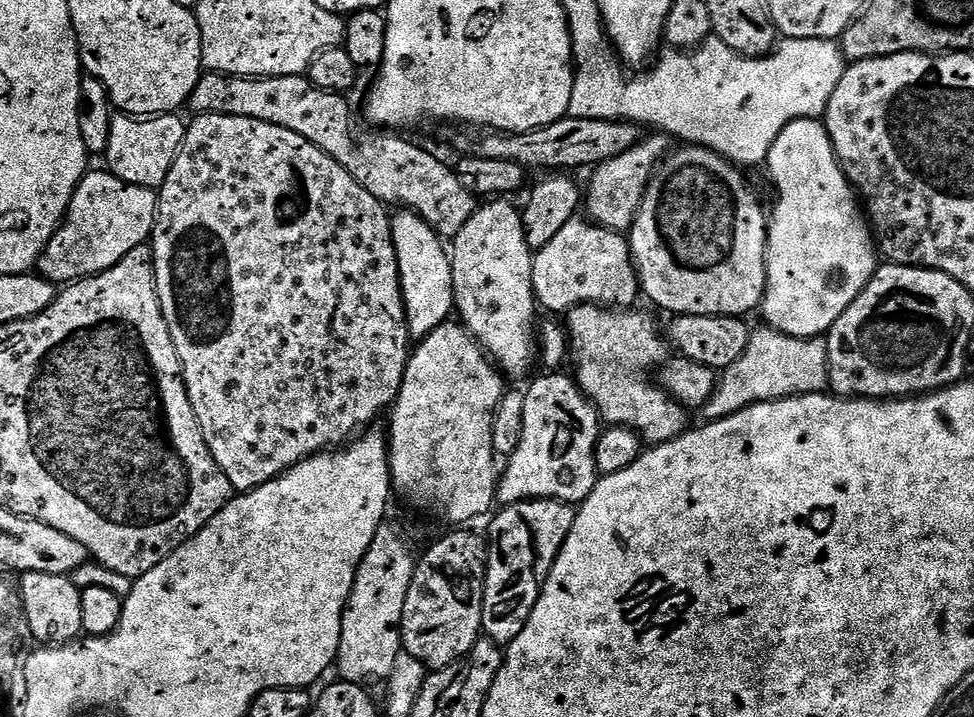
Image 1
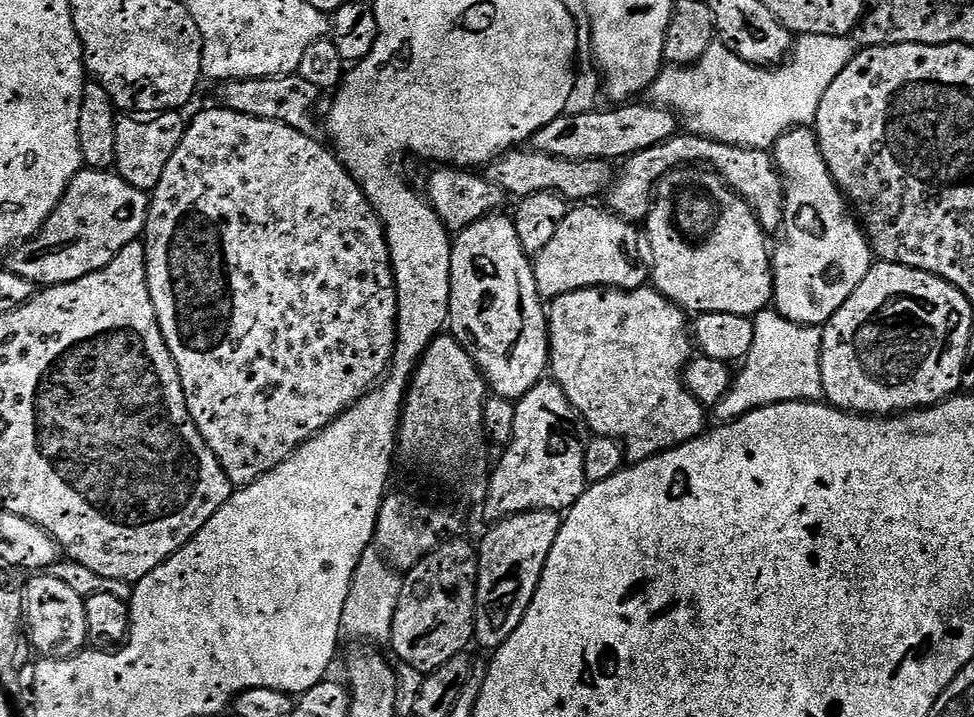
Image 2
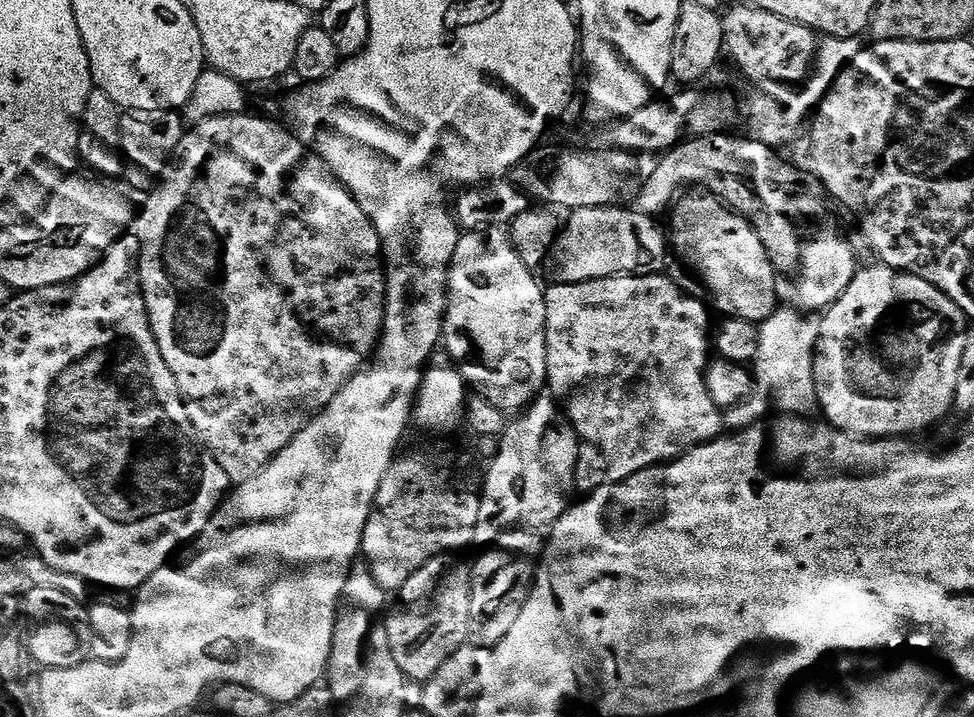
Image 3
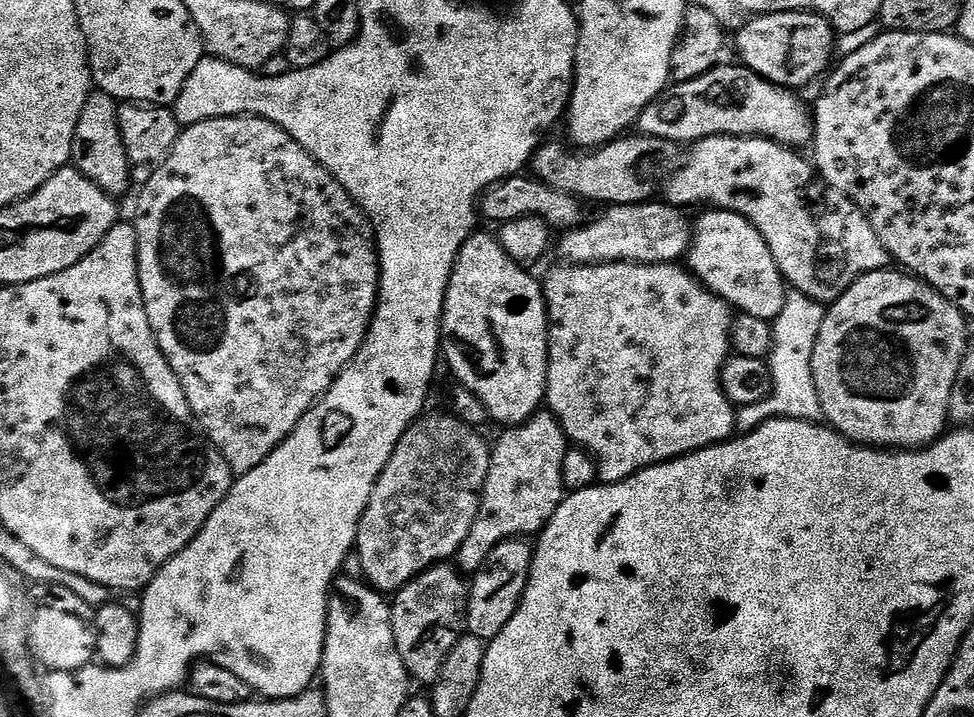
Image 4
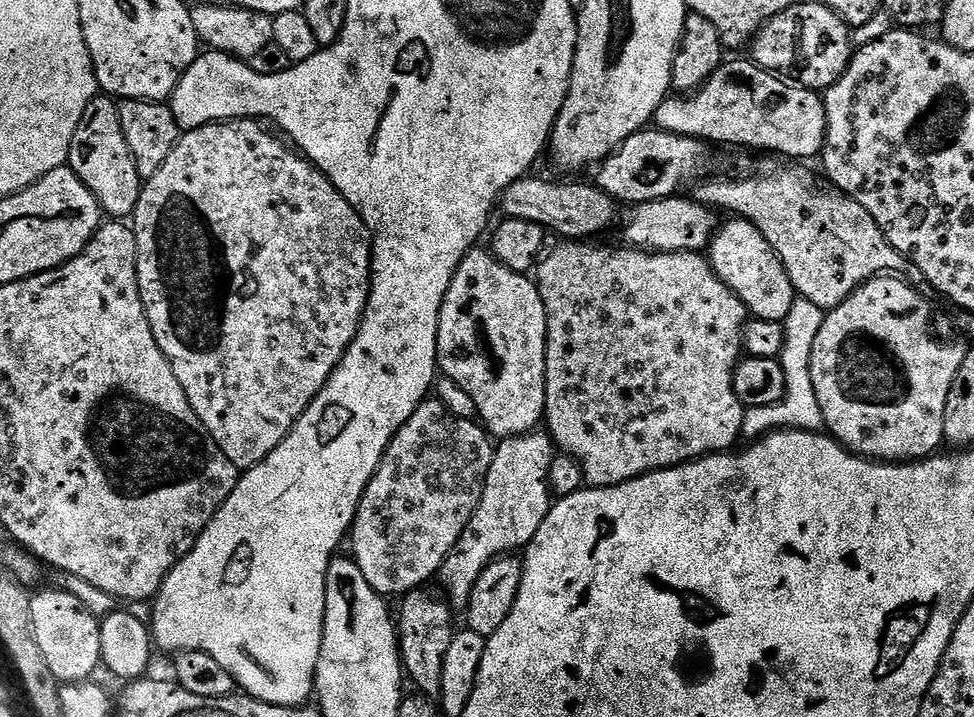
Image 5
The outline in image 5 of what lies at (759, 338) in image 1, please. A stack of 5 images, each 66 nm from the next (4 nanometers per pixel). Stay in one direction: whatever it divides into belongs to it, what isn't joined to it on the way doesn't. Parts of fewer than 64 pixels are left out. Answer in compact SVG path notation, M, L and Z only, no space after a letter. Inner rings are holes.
M799 298L794 302L794 306L790 306L790 314L782 322L784 349L778 357L782 370L786 374L786 390L778 402L745 411L740 431L745 441L755 442L770 432L789 428L797 428L800 432L825 431L822 406L818 406L818 394L814 394L814 378L810 378L810 358L814 354L814 338L818 338L818 330L822 330L825 315L825 309L814 306L814 302L806 302Z

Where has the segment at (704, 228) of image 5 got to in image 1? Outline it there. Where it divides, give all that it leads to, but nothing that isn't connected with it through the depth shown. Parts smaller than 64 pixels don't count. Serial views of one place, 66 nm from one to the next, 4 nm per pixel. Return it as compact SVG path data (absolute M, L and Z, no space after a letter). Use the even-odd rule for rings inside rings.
M573 218L552 241L532 257L532 289L541 309L567 313L579 304L599 304L629 309L641 295L640 278L625 233L604 228L591 219Z

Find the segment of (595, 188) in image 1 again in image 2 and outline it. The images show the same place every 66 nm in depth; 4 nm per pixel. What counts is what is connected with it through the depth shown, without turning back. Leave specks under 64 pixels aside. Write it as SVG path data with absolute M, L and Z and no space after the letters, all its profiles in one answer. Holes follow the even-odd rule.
M695 134L671 136L658 146L650 146L650 150L642 150L627 157L622 164L624 169L621 172L619 169L607 193L607 207L629 222L647 221L648 211L652 208L652 198L656 195L656 185L660 183L660 179L674 168L700 165L711 168L721 176L752 207L752 212L759 218L765 233L772 234L778 231L780 223L782 228L786 220L786 181L776 166L773 153L762 148L743 148L737 144L727 144Z

